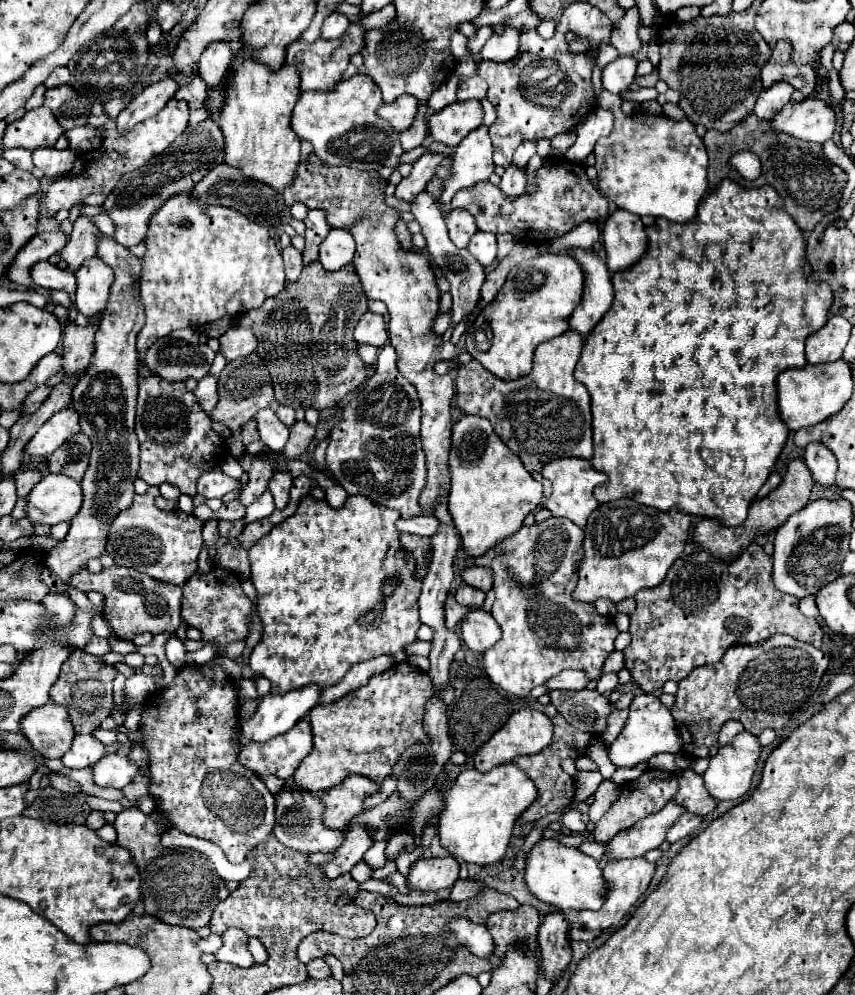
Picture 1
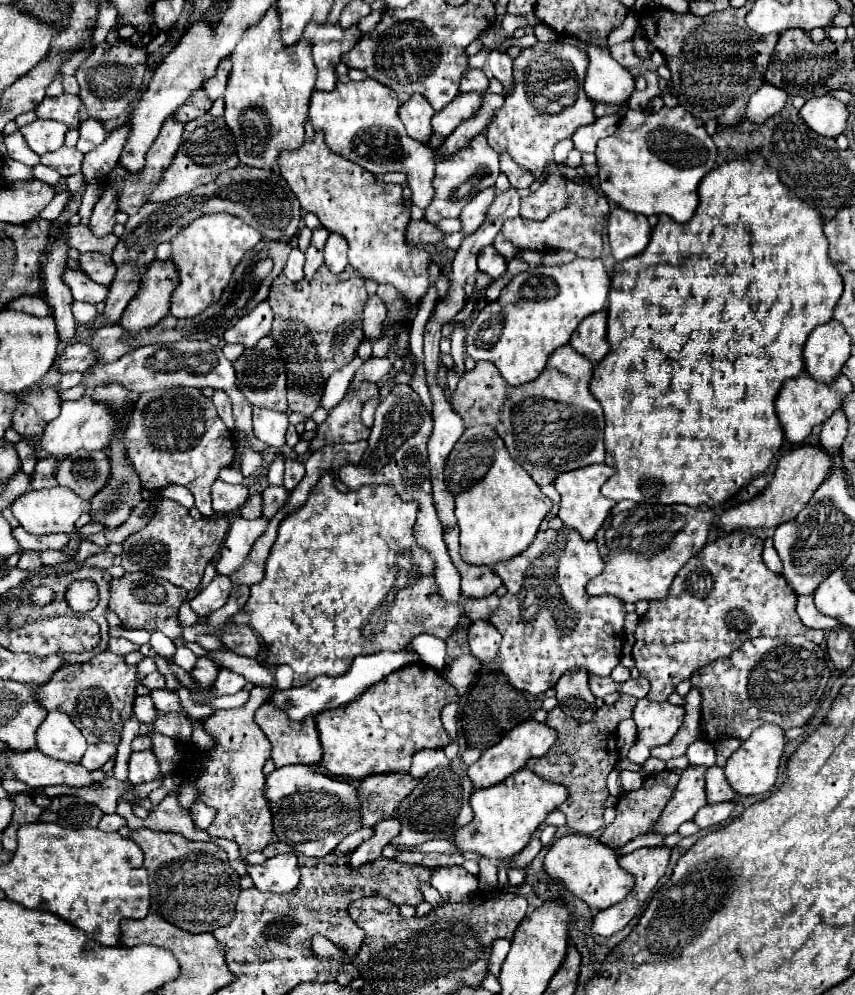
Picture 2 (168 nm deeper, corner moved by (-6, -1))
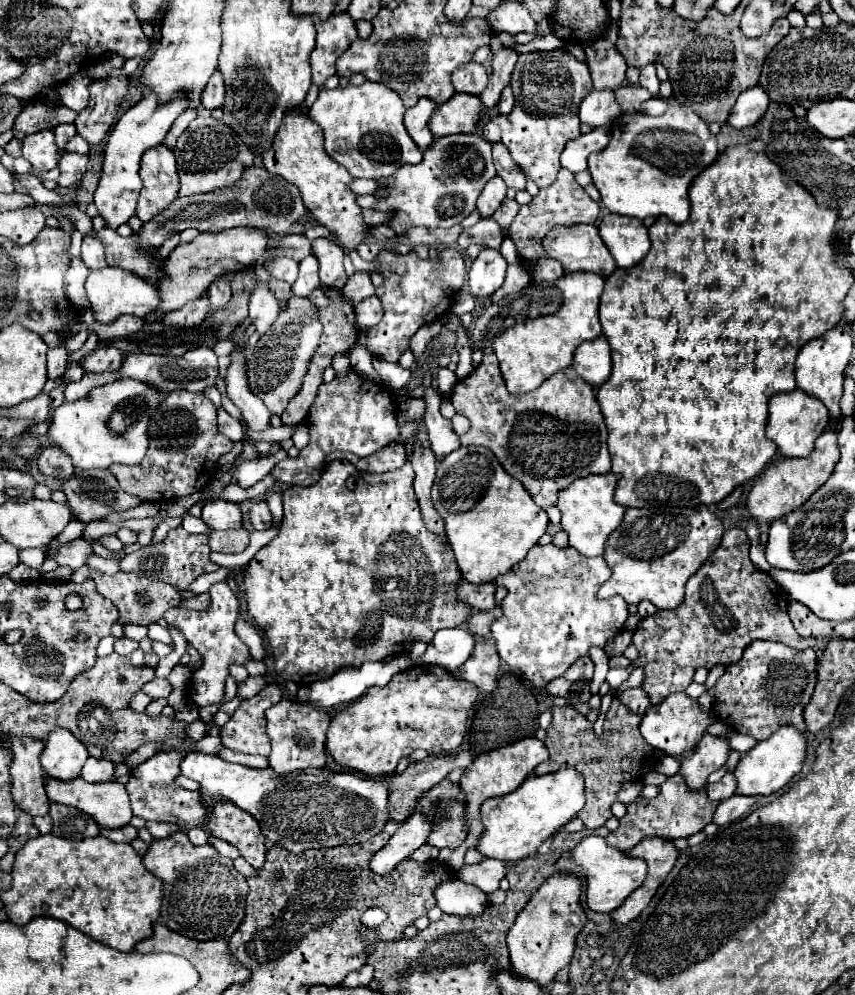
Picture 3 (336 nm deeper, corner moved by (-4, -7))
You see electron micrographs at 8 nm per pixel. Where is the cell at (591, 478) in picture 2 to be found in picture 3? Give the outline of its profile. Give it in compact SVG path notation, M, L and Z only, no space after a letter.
M589 475L585 479L573 481L567 489L559 493L557 507L561 511L561 527L569 535L569 545L577 549L585 557L597 557L605 553L605 543L609 535L621 525L625 509L623 505L617 505L613 499L617 487L617 475Z

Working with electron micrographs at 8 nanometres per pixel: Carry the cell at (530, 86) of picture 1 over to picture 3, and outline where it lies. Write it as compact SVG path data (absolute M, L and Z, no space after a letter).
M535 51L519 55L511 77L515 107L505 117L493 117L485 123L483 135L491 143L503 143L513 161L527 171L533 181L543 189L559 173L559 155L569 141L581 135L577 105L585 93L591 93L589 67L577 61L567 51Z

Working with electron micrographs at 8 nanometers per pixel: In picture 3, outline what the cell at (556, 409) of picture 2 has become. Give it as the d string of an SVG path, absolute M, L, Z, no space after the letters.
M483 349L481 365L475 367L465 379L457 381L457 385L453 387L451 403L459 415L465 415L471 421L471 429L461 437L461 445L483 445L491 449L499 463L505 467L505 471L525 487L525 491L541 509L555 505L557 493L561 489L567 489L575 479L593 473L603 475L611 471L611 459L607 451L607 427L595 399L595 389L581 377L577 377L571 367L549 377L549 381L545 381L541 389L535 389L533 393L523 393L521 397L513 397L513 393L505 389L505 381L501 377L493 349Z

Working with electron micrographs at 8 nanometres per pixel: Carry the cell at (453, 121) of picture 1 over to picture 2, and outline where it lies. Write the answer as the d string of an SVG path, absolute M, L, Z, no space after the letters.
M459 93L447 107L433 115L433 133L445 139L459 127L459 123L471 119L479 111L479 105L483 105L481 93Z

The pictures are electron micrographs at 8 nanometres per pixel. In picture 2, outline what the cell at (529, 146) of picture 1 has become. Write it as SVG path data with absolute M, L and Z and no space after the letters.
M508 153L499 154L499 163L500 170L507 175L509 183L511 183L513 187L517 187L517 189L529 187L529 185L535 181L535 177L527 171L527 167L519 167L519 165L514 162L511 164L511 156Z

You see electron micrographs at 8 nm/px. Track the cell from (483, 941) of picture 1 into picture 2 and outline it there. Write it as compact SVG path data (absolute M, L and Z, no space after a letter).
M495 939L495 943L491 943L491 957L489 957L489 971L499 977L501 971L501 963L505 961L509 953L509 939Z

